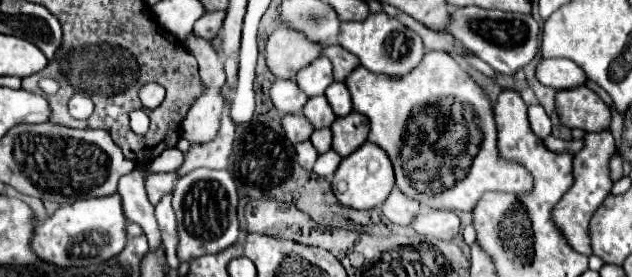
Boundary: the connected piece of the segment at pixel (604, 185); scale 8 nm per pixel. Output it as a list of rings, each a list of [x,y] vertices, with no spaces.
[[[610,130],[586,134],[584,148],[574,156],[574,178],[576,178],[574,186],[554,206],[554,222],[556,222],[556,226],[560,226],[562,234],[568,238],[572,248],[578,250],[580,254],[586,254],[586,256],[592,254],[590,232],[588,232],[590,218],[592,218],[596,206],[600,206],[600,202],[604,202],[604,198],[610,194],[610,188],[612,188],[610,158],[614,154],[616,154],[616,144],[614,144],[614,138],[612,138]]]

